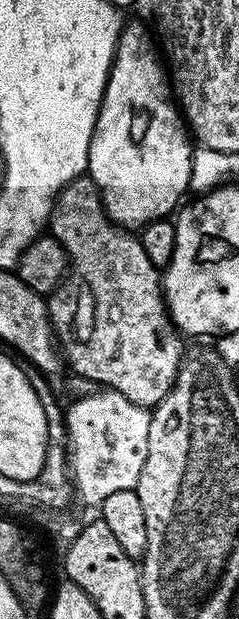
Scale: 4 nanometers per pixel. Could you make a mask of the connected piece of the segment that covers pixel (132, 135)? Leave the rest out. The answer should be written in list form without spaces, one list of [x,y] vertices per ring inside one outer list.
[[[131,22],[123,25],[115,61],[111,63],[111,73],[95,119],[87,159],[87,172],[99,188],[99,197],[103,199],[108,218],[120,228],[128,230],[139,230],[149,222],[170,217],[180,207],[184,199],[183,191],[188,191],[191,182],[193,144],[180,109],[173,99],[169,72],[157,51],[156,37],[152,29],[148,28]]]

